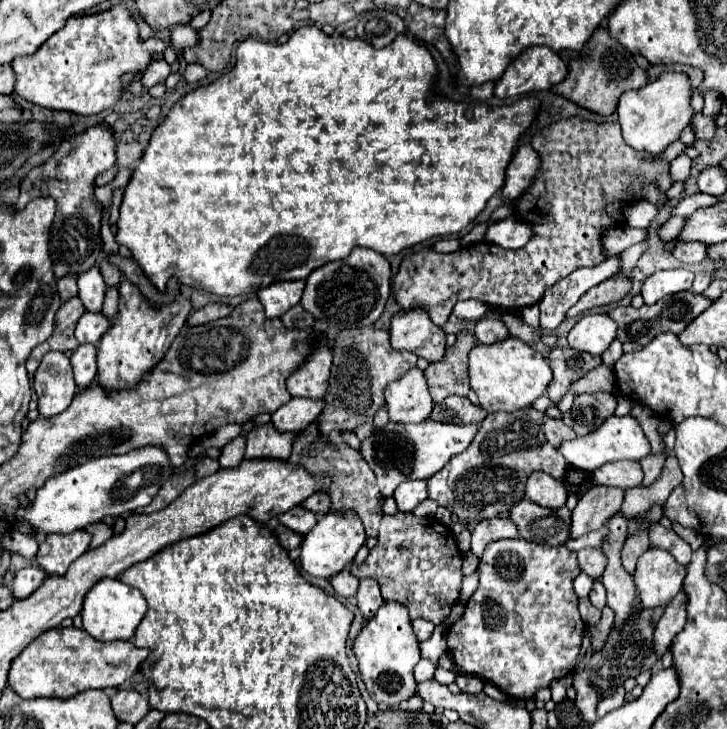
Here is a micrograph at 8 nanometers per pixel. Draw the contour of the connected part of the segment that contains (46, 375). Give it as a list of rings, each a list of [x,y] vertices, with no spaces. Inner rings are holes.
[[[48,352],[42,358],[34,374],[34,390],[38,396],[38,410],[46,418],[56,416],[70,406],[74,394],[78,392],[78,386],[66,354]]]

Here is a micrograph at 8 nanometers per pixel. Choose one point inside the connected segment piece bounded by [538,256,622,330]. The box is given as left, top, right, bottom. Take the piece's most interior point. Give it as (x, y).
(558, 299)

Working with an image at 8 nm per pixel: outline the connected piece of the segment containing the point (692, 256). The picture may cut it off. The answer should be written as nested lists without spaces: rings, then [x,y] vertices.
[[[680,242],[674,248],[674,256],[684,264],[698,264],[706,260],[708,246],[702,242]]]

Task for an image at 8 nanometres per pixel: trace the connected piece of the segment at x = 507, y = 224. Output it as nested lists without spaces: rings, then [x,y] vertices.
[[[506,218],[490,224],[484,240],[506,250],[518,250],[530,240],[530,226],[516,218]]]

